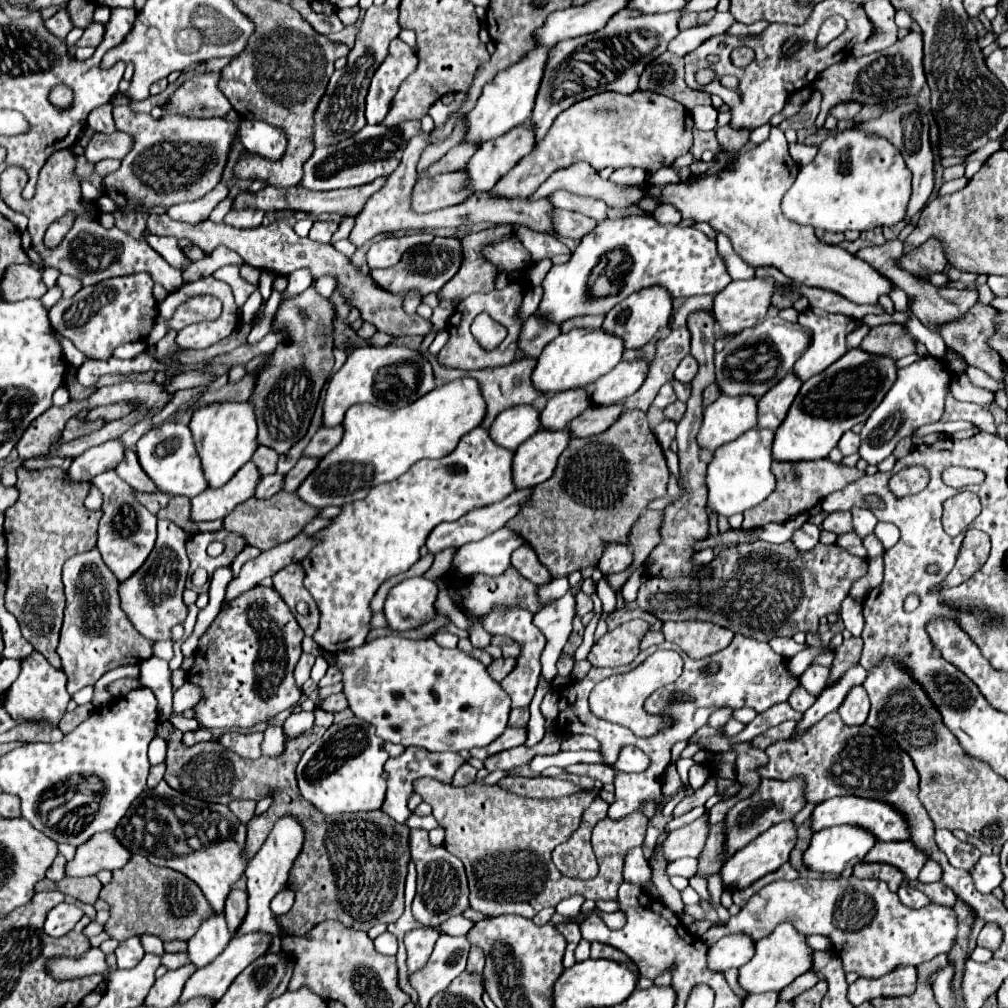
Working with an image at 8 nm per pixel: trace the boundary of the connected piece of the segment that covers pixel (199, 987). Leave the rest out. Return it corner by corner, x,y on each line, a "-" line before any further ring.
256,932
256,934
244,934
240,938
232,938
230,944
226,946
226,950
216,958
216,962
210,962
208,966
204,968
198,968
190,978
188,982
184,984
184,990
182,990
182,996
178,1000
178,1004
184,1004
192,998
198,998
198,996
204,996
204,998
212,998
212,1000
218,1000
220,996
224,996
224,992
228,990
228,986
232,984
232,980
250,964
254,962
256,958
260,958
266,948
270,944
270,936
264,934
264,932

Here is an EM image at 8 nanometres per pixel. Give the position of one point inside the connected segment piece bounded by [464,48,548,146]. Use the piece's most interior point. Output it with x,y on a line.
506,102

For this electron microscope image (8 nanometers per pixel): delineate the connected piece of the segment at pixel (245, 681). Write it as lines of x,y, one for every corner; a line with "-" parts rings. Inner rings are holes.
254,586
238,598
222,602
218,616
198,640
194,666
188,672
188,682
200,686
202,690
202,702
194,706
194,712
196,720
206,728
250,730
260,722
268,722
282,710
296,706
296,702
302,696
292,678
294,666
302,656
302,630
294,614
288,610
288,606
284,606
284,600
278,594
274,594
274,598
266,598
266,592
268,588

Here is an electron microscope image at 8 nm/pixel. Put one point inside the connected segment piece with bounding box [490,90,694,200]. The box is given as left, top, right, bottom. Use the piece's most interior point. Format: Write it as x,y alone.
644,129

